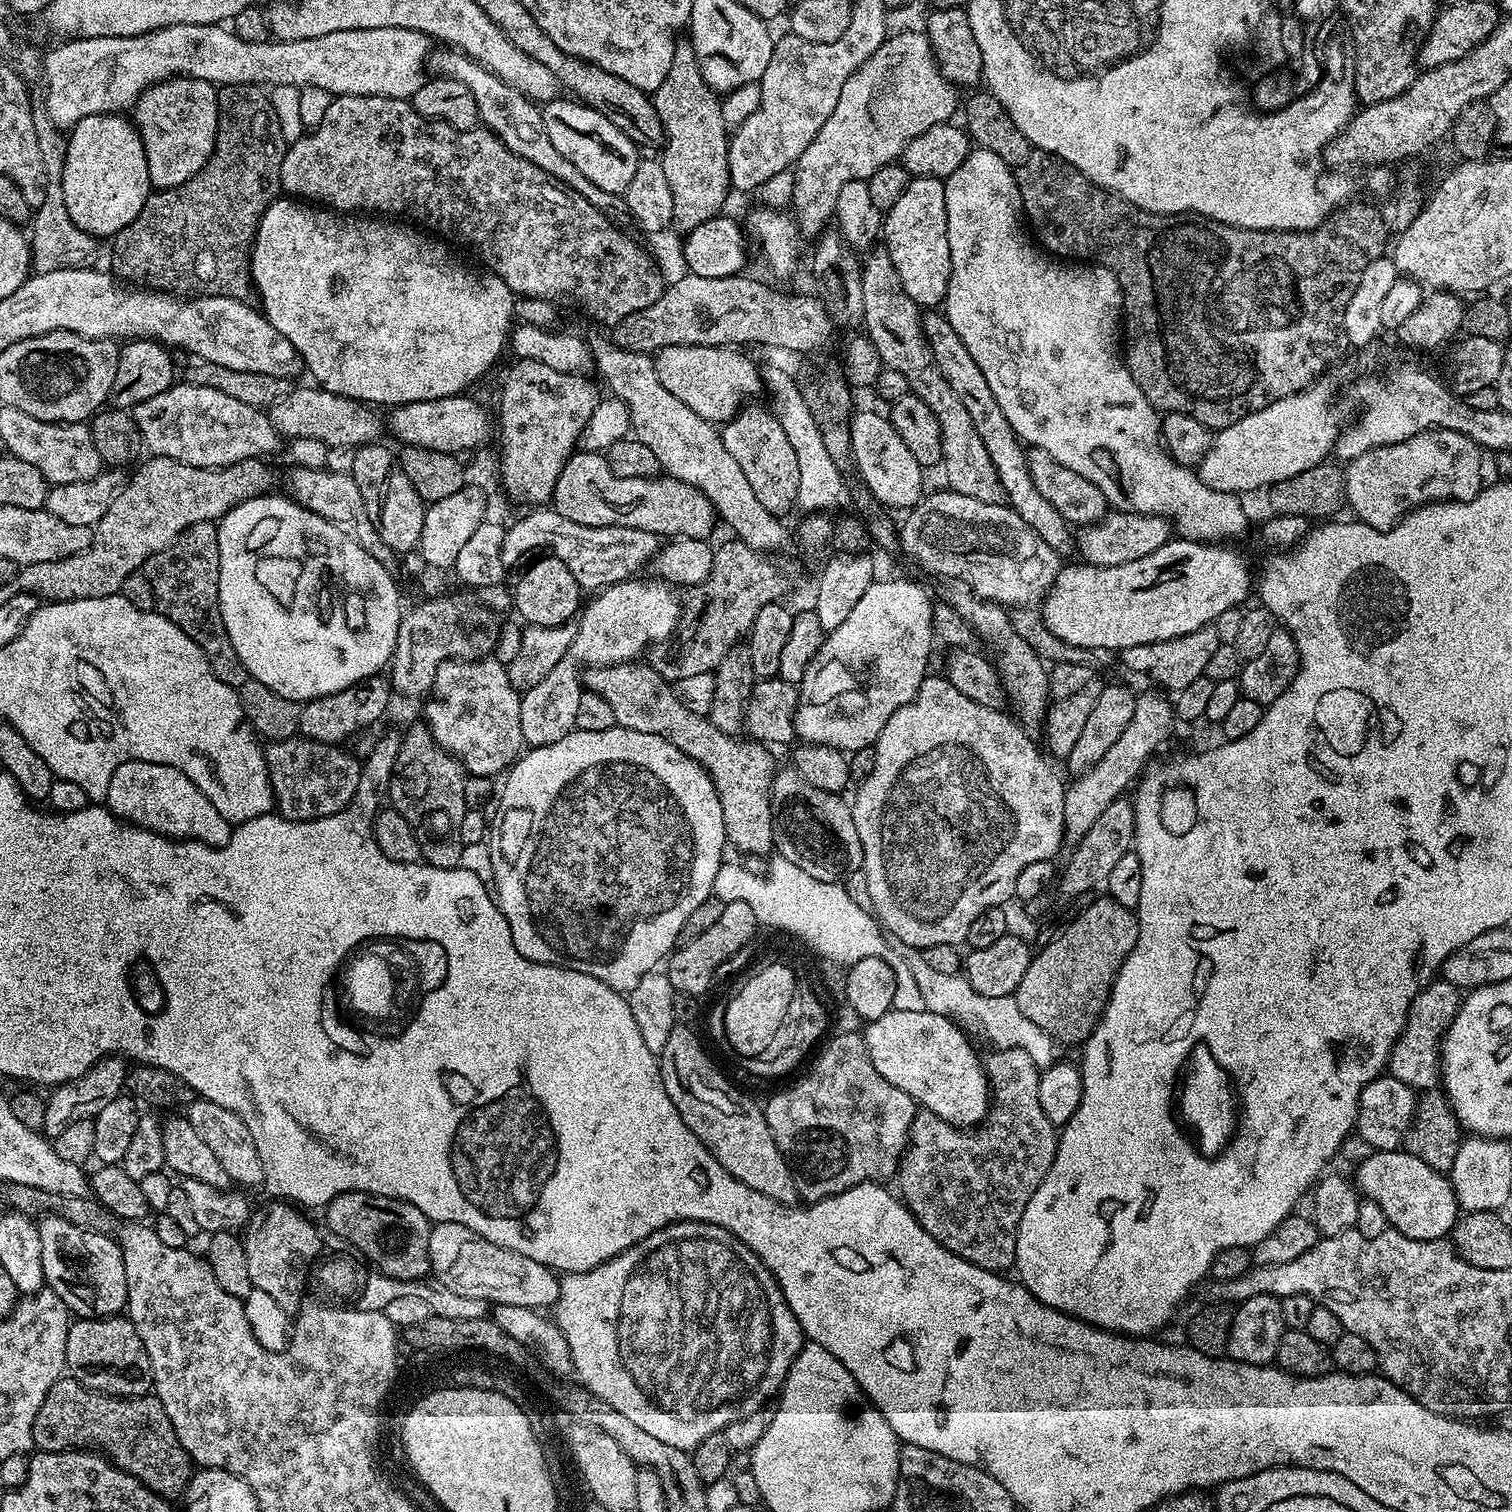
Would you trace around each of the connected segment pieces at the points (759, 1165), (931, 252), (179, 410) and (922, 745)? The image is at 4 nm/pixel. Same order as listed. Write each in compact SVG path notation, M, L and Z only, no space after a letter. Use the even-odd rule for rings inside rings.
M688 1026L672 1028L663 1050L658 1054L663 1086L666 1087L666 1094L674 1103L678 1114L682 1114L682 1122L690 1126L693 1134L708 1147L710 1154L714 1154L714 1158L718 1158L718 1162L722 1162L725 1170L734 1178L738 1178L738 1182L746 1182L750 1190L758 1190L758 1194L766 1194L766 1198L774 1198L783 1204L796 1204L798 1197L792 1170L770 1134L763 1107L759 1103L756 1105L746 1093L739 1092L716 1069L715 1062L708 1057L707 1050L700 1045L699 1038L692 1031Z
M933 176L909 179L906 190L902 190L902 198L898 198L898 202L894 202L892 209L883 217L882 244L890 262L894 262L894 270L898 270L898 278L902 278L902 290L906 290L906 294L910 294L922 310L939 309L948 299L952 277L943 180Z
M187 382L173 383L172 387L162 394L154 394L154 398L146 398L146 402L137 404L131 409L131 414L144 440L144 447L152 456L165 456L186 466L229 468L242 463L243 460L268 458L271 452L279 450L282 443L282 437L274 430L267 411L246 406L246 402L238 402L238 398L222 394L222 390L210 390L210 386L194 386Z
M929 674L924 677L922 686L918 690L918 694L910 702L906 702L906 706L902 706L898 710L894 710L894 714L890 714L890 722L886 722L886 726L882 726L882 734L878 734L876 743L876 757L874 758L874 770L870 770L870 774L865 780L859 781L856 797L851 797L850 807L852 817L854 818L854 826L858 826L858 838L862 838L862 850L864 851L864 862L862 869L866 874L867 889L870 890L870 899L873 903L872 912L874 913L879 925L884 929L885 933L892 940L901 940L906 946L911 948L929 948L930 946L942 946L943 944L963 945L967 938L967 931L970 930L970 924L974 922L978 914L982 914L984 910L991 907L1007 905L1015 897L1014 882L1018 882L1018 874L1022 874L1022 866L1030 866L1030 862L1042 862L1043 860L1052 860L1055 852L1059 848L1065 847L1064 843L1064 794L1066 791L1065 781L1060 781L1060 776L1054 769L1048 765L1049 757L1047 755L1040 756L1040 752L1036 749L1036 744L1028 736L1029 733L1007 711L999 708L991 708L990 706L978 706L978 702L974 702L974 698L966 698L966 694L962 694L958 690L958 686L954 686L943 675L935 676Z

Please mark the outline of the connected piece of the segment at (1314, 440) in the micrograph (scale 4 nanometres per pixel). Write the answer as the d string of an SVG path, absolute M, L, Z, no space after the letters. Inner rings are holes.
M1316 382L1303 392L1282 398L1254 414L1246 414L1246 418L1230 426L1219 429L1213 437L1208 453L1201 456L1198 461L1200 480L1214 490L1245 494L1244 492L1256 492L1259 488L1271 489L1272 485L1286 478L1294 478L1314 466L1325 463L1333 455L1336 439L1342 431L1341 425L1336 425L1335 414L1328 409L1331 404L1331 390L1324 382Z

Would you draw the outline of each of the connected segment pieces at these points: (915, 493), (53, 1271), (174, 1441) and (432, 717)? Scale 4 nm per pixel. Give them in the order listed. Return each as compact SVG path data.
M857 411L851 417L850 425L847 429L848 437L852 440L851 463L856 464L856 468L860 471L863 487L871 490L873 501L877 505L883 506L885 509L904 508L903 510L911 510L920 503L925 495L924 488L925 469L920 467L918 458L914 458L914 454L910 454L910 449L906 446L906 442L902 442L902 438L898 438L898 430L894 430L891 419L887 415L879 416L876 412L860 412Z
M55 1214L39 1221L44 1283L77 1317L115 1316L125 1311L128 1283L124 1253L115 1239L102 1232L82 1230Z
M68 1374L50 1386L46 1402L38 1406L32 1427L32 1442L41 1452L99 1452L117 1468L154 1490L154 1494L170 1501L185 1495L194 1473L193 1462L182 1442L178 1442L178 1434L174 1434L174 1426L155 1394L127 1398L107 1396L84 1388Z
M450 659L442 662L434 674L431 693L423 701L422 720L438 747L460 761L467 775L496 778L525 747L522 714L518 711L520 698L521 693L510 682L507 667L496 659L475 662Z

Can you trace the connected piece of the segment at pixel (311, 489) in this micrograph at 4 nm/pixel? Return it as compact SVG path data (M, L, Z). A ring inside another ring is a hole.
M292 468L288 472L286 492L291 499L306 510L326 518L350 538L354 538L354 542L358 542L358 546L362 546L362 550L369 552L379 564L391 565L394 554L386 546L386 542L382 542L382 538L366 510L366 502L362 502L358 482L354 482L354 478L347 471L327 472L324 468Z

